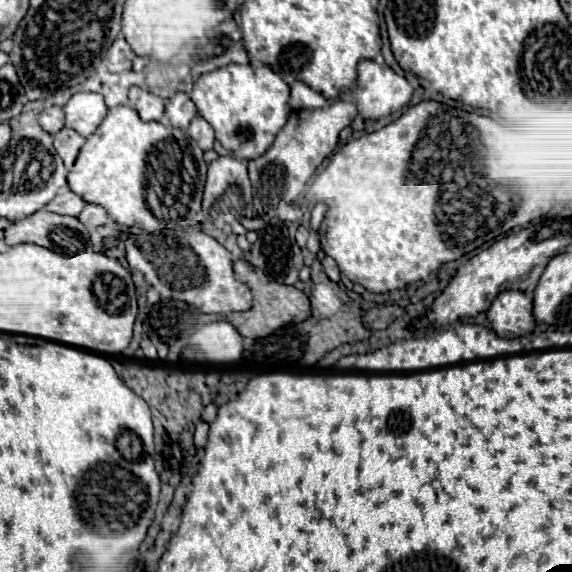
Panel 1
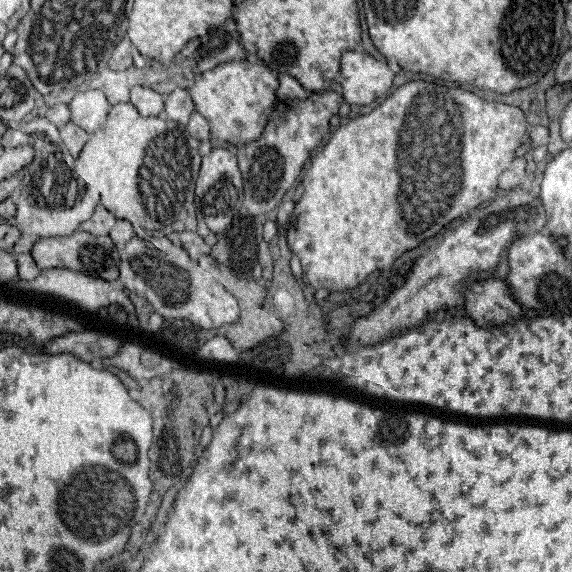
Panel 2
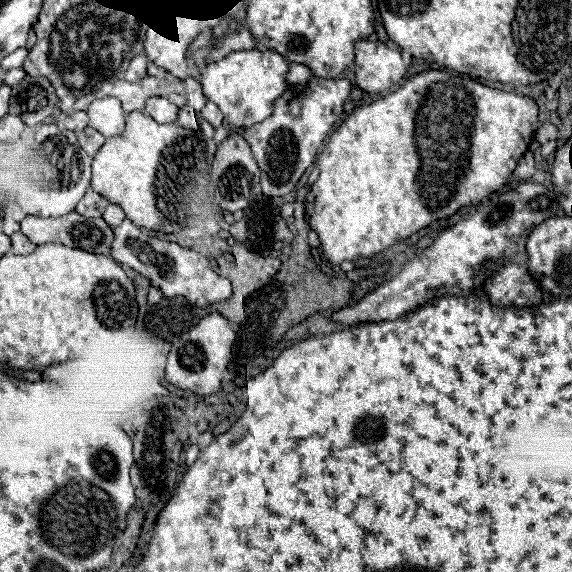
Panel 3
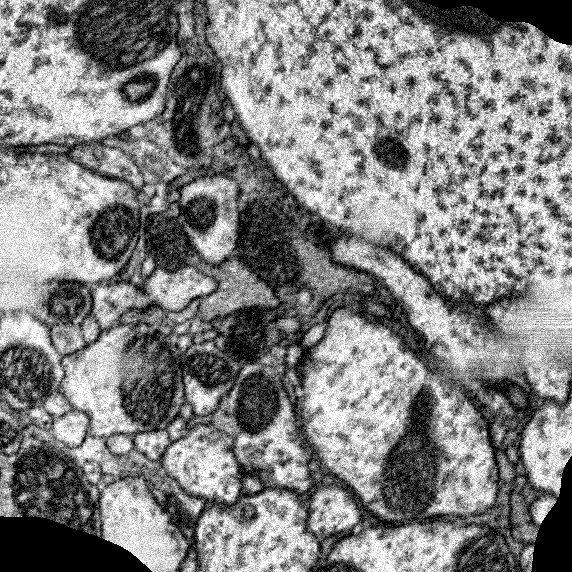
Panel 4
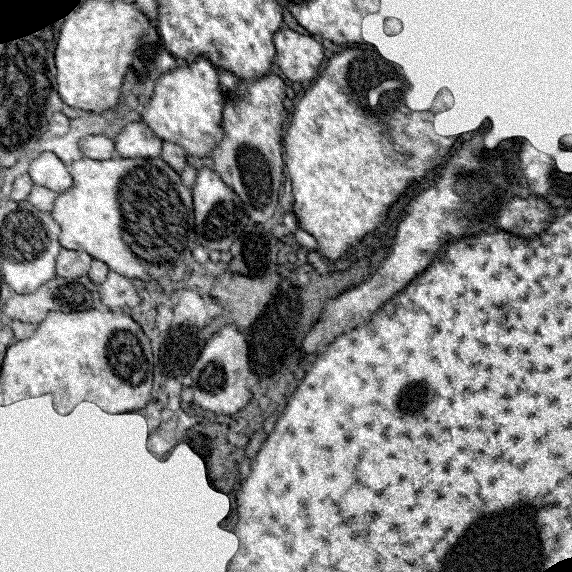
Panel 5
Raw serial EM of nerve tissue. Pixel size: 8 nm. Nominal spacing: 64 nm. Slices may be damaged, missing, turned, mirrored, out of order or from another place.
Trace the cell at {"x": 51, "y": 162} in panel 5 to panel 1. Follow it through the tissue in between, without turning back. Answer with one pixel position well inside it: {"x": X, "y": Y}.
{"x": 85, "y": 112}

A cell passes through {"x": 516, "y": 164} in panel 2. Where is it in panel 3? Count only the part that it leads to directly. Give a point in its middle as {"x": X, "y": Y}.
{"x": 525, "y": 170}

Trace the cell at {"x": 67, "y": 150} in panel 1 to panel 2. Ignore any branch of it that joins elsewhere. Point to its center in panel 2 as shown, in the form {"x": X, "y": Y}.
{"x": 74, "y": 138}

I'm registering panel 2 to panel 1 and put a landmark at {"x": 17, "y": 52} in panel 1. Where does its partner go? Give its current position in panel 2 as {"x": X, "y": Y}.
{"x": 22, "y": 51}

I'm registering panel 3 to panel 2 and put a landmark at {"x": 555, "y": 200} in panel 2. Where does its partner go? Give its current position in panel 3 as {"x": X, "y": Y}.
{"x": 568, "y": 187}

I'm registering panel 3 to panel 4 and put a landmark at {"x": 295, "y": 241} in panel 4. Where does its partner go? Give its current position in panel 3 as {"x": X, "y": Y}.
{"x": 281, "y": 321}

